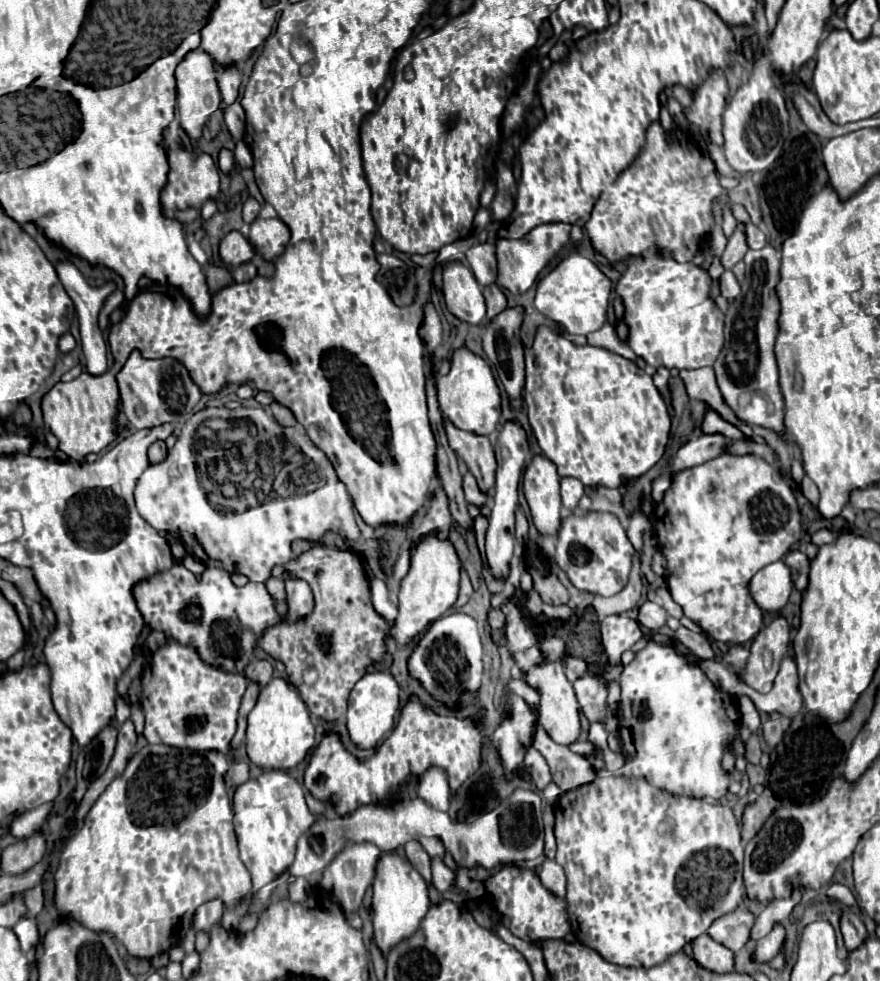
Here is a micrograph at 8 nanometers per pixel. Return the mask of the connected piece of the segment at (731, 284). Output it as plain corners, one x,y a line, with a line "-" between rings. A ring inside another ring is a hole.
726,270
720,278
720,286
722,286
722,295
733,302
739,294
741,294
741,287
736,276
730,270
-
732,290
732,292
730,292

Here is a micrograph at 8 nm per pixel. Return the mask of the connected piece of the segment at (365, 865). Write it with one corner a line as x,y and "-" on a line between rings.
360,842
360,844
352,844
346,846
332,862
330,866
324,870
324,876
320,880
320,886
330,890
334,894
334,898
338,900
338,904
342,906
342,910
346,914
356,914
362,908
362,898
366,888
372,884
374,880
374,868
380,856
380,848
370,844
370,842

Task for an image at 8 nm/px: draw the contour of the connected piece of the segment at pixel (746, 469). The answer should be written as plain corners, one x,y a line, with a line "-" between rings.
722,454
710,462
678,472
664,500
654,506
650,522
658,540
658,550
666,558
668,590
672,600
682,606
684,616
708,632
716,642
744,644
756,638
762,628
762,610
750,596
750,580
766,564
784,558
802,534
796,498
780,470
760,456

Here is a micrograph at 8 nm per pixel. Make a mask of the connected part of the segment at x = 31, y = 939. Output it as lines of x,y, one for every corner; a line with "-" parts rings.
24,918
12,930
20,940
22,952
28,952
30,948
34,948
38,944
38,928
36,928
36,922
32,918

